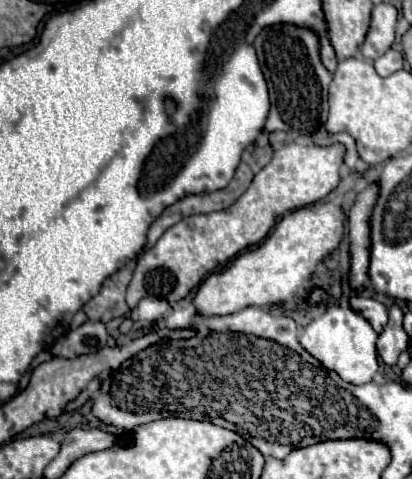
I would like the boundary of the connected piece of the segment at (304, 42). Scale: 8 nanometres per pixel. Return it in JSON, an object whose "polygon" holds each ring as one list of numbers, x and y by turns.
{"polygon":[[278,23,262,29,254,45,272,103,264,129,286,131,290,135,324,137,324,123,328,119,328,85,332,81,332,73,320,61,320,37,312,29]]}

